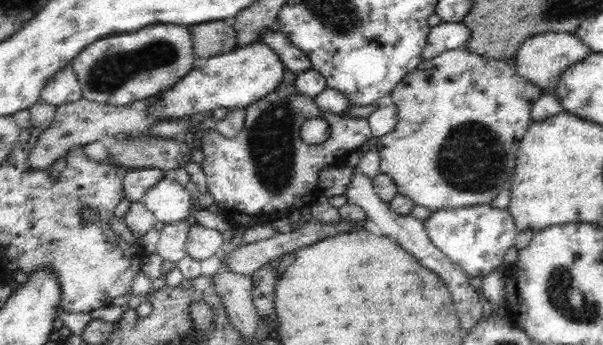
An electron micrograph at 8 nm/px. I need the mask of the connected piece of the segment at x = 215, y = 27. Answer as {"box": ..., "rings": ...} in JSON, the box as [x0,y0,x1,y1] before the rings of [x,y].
{"box":[188,20,237,59],"rings":[[[217,20],[188,26],[195,57],[209,59],[237,46],[237,30],[231,21]]]}

